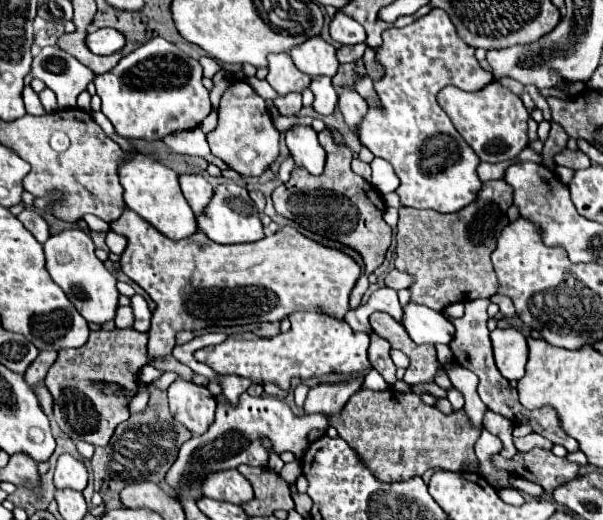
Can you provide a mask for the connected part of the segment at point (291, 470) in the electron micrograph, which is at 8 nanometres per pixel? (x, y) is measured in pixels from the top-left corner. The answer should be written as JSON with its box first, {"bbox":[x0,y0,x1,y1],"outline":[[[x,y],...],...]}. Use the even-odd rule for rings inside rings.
{"bbox":[282,462,302,484],"outline":[[[290,462],[282,468],[282,478],[288,482],[288,484],[294,484],[294,480],[298,478],[298,474],[302,472],[302,466],[300,462]]]}

